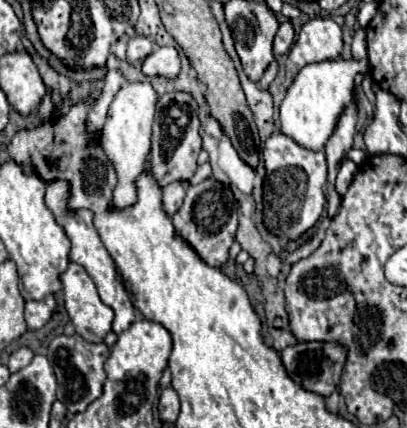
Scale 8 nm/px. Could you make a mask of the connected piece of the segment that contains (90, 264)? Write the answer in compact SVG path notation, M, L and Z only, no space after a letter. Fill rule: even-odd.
M54 180L54 182L48 182L46 184L46 206L54 212L58 224L64 228L66 236L70 238L72 242L72 252L70 252L70 260L72 262L78 262L80 266L86 268L86 272L92 276L92 280L96 282L96 288L98 288L98 294L102 298L102 302L106 306L110 306L114 310L114 322L112 322L112 330L116 334L122 334L124 330L130 328L130 324L134 322L136 314L134 314L134 306L132 306L132 300L130 300L130 292L126 290L118 270L116 270L116 264L112 260L112 256L108 254L108 250L104 248L94 224L92 224L92 212L90 210L68 210L66 208L66 198L68 198L68 184L62 182L62 180Z

